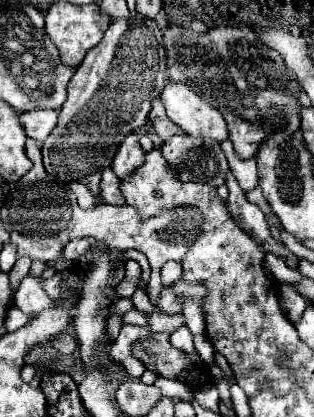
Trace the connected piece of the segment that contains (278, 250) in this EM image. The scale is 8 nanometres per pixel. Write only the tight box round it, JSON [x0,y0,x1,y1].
[226,172,298,268]

